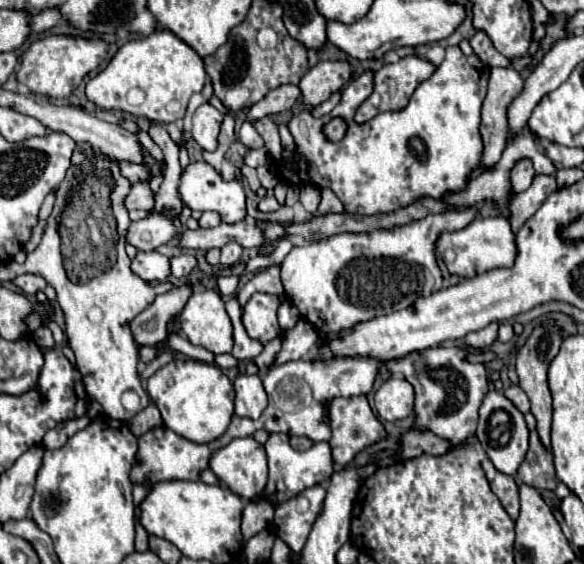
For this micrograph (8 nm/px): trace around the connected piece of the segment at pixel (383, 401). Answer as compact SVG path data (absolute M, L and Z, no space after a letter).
M390 377L374 395L378 417L384 421L404 419L412 413L414 389L402 377Z

